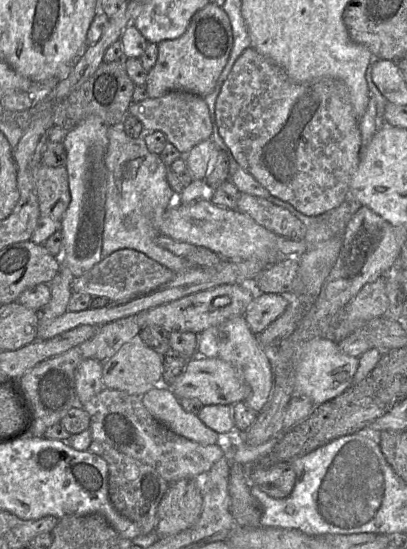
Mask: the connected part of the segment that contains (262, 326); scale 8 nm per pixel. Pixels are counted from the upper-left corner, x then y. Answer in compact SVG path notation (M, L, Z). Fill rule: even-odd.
M264 293L247 307L245 319L251 331L257 336L276 321L290 304L289 295Z

